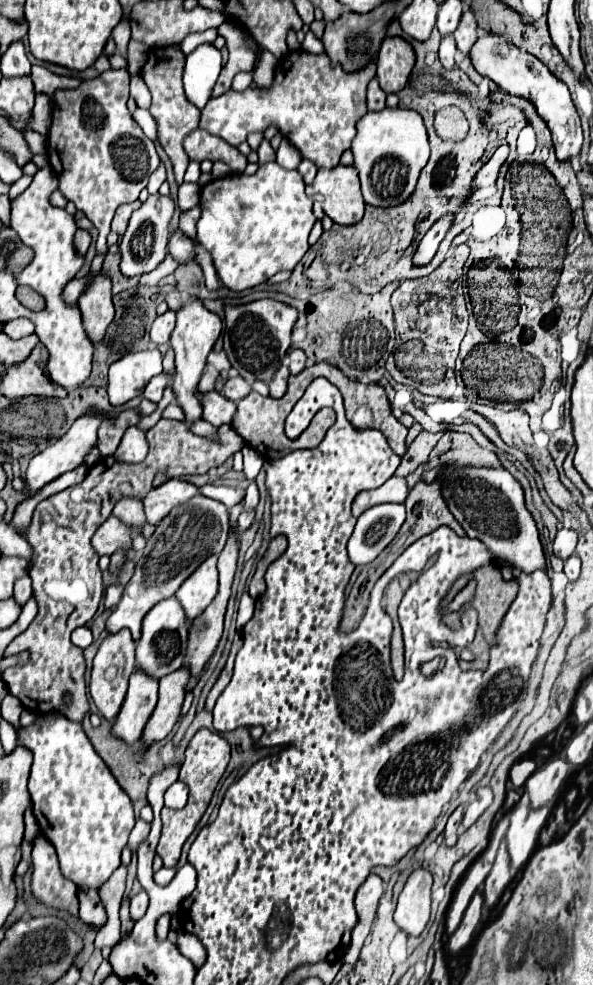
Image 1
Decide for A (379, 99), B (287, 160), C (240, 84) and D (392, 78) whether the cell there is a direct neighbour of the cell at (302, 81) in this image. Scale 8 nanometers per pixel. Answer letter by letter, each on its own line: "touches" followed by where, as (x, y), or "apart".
A: touches (366, 93)
B: touches (294, 146)
C: touches (241, 91)
D: touches (376, 68)

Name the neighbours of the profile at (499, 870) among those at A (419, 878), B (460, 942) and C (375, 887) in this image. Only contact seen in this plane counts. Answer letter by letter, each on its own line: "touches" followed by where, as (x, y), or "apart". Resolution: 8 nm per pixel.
A: apart
B: touches (482, 901)
C: apart

